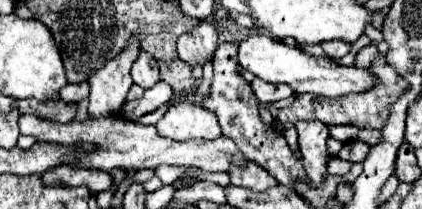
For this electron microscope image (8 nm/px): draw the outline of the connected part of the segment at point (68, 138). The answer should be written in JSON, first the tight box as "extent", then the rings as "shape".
{"extent":[18,114,248,172],"shape":[[[24,114],[18,120],[20,132],[34,136],[38,142],[60,142],[64,146],[74,146],[76,142],[90,142],[94,144],[94,152],[90,154],[80,154],[80,160],[74,166],[88,166],[88,168],[98,168],[98,170],[112,170],[112,168],[126,168],[128,172],[136,172],[142,168],[156,168],[160,164],[170,164],[170,166],[196,166],[200,170],[208,172],[228,172],[230,166],[240,166],[244,168],[248,164],[248,158],[240,154],[236,144],[228,136],[220,136],[218,140],[170,140],[158,136],[156,126],[144,126],[144,124],[134,124],[122,118],[114,116],[104,116],[104,118],[92,118],[86,122],[52,122],[46,118],[38,118],[32,114]]]}

